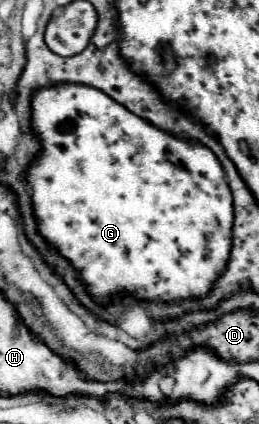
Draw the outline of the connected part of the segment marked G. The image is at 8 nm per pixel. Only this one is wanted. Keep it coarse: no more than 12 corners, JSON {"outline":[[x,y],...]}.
{"outline":[[107,94],[35,96],[39,230],[101,304],[205,296],[231,190]]}

